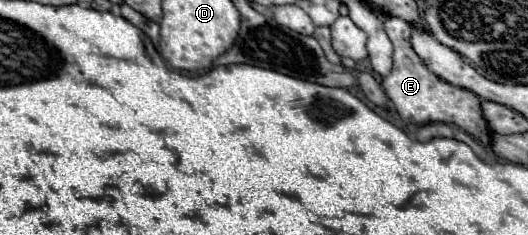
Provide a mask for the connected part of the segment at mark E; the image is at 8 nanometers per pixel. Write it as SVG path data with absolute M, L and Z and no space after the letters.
M389 17L385 21L385 31L395 47L393 51L393 69L391 73L383 79L383 89L389 95L389 99L395 105L395 111L401 115L405 123L415 121L419 125L425 123L447 123L447 125L457 125L465 129L469 135L473 135L477 141L483 145L491 143L491 131L487 121L483 119L481 103L479 97L463 87L455 87L447 81L441 81L437 75L429 73L429 69L419 61L415 49L409 45L409 33L411 25L403 19Z

